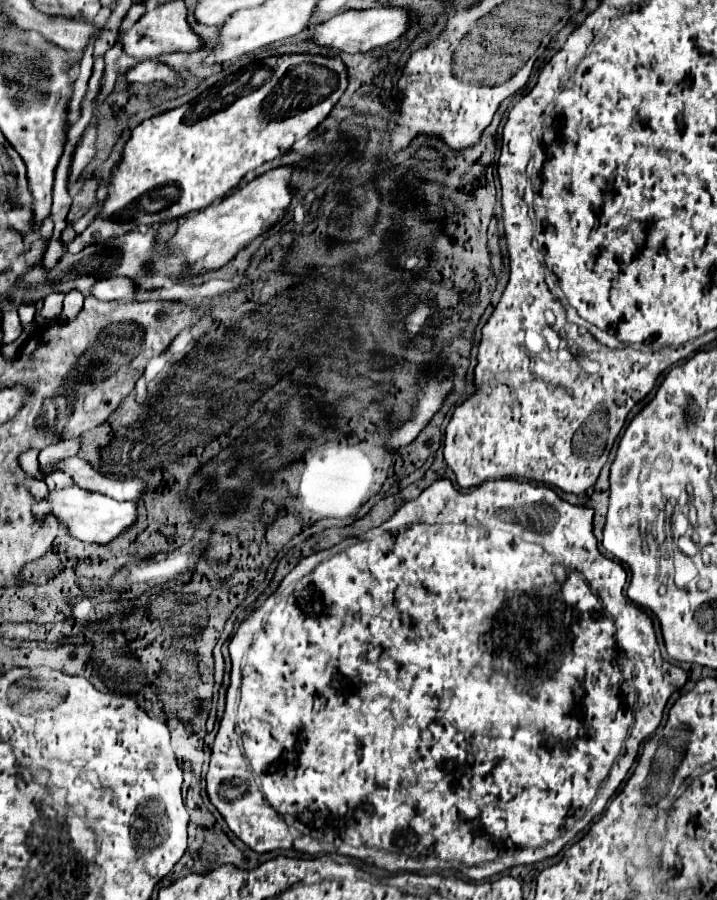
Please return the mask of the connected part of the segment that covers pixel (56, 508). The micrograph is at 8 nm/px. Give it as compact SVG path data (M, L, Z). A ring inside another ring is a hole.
M80 487L50 491L48 499L44 503L38 503L34 511L38 517L54 513L58 521L64 521L68 525L72 537L80 541L94 541L94 543L110 543L138 523L138 505L134 501L120 503L112 497L106 497L102 493L92 493Z

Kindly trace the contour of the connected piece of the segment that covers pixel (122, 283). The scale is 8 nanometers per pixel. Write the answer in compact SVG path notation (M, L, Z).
M108 277L108 279L100 279L92 289L92 295L96 295L96 299L120 299L120 297L132 297L138 293L138 285L134 283L134 279L130 277Z

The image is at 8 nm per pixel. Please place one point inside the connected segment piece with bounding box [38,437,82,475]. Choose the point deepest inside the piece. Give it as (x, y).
(51, 455)

